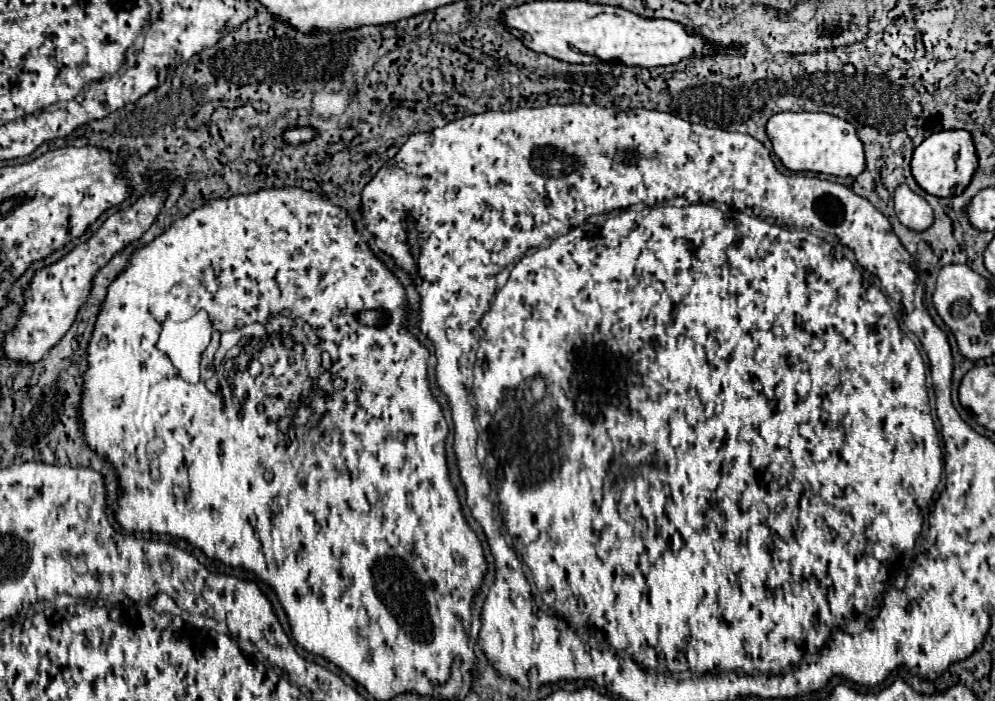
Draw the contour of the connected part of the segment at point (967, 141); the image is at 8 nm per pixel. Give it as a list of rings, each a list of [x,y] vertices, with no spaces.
[[[952,129],[952,131],[938,131],[932,133],[928,139],[924,139],[912,157],[912,175],[918,181],[918,185],[936,197],[952,197],[960,195],[974,171],[978,169],[978,157],[976,157],[976,147],[974,147],[974,137],[970,131],[964,129]]]

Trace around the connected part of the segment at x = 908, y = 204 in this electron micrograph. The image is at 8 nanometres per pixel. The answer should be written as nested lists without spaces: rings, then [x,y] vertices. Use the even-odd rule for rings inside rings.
[[[906,183],[898,185],[894,191],[894,209],[898,219],[914,231],[924,231],[934,223],[934,213],[928,201],[916,195]]]

